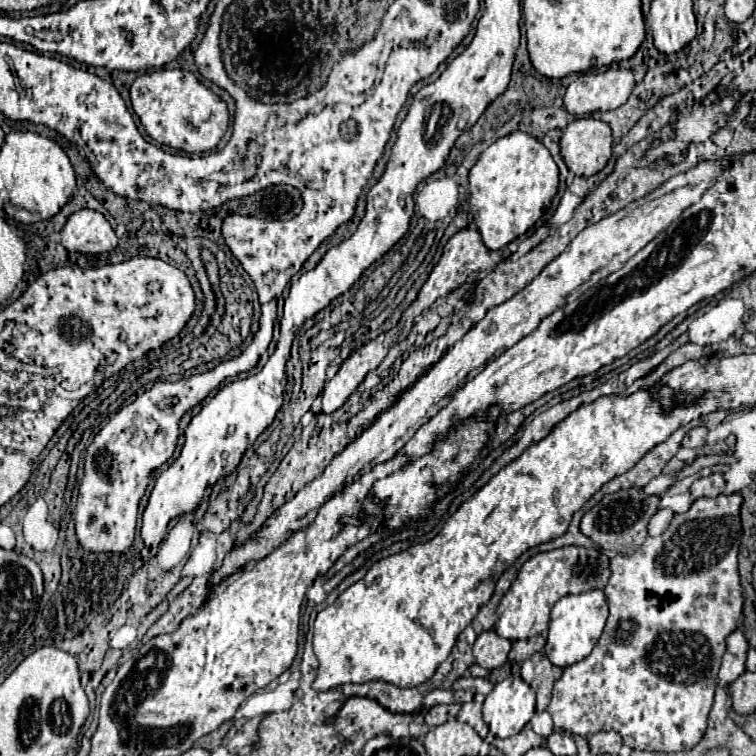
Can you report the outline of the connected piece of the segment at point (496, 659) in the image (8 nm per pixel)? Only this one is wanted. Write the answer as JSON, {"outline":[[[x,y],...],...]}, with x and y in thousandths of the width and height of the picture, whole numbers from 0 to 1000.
{"outline":[[[653,833],[638,836],[630,849],[627,849],[627,870],[630,878],[643,884],[643,886],[653,886],[661,884],[675,862],[675,847],[659,841]]]}

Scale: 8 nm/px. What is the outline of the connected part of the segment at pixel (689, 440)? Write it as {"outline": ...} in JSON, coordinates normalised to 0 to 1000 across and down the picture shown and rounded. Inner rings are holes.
{"outline":[[[923,563],[923,566],[913,569],[905,577],[905,582],[902,582],[902,593],[923,593],[923,590],[931,590],[934,574],[937,574],[937,566],[931,566],[931,563]]]}

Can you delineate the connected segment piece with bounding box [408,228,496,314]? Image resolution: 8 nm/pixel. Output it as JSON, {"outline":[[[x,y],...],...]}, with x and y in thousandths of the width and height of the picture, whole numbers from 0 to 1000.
{"outline":[[[614,302],[614,304],[603,307],[603,310],[590,320],[587,333],[585,333],[585,341],[582,341],[582,347],[574,352],[574,357],[569,360],[566,370],[561,373],[561,378],[556,381],[553,394],[550,394],[540,407],[550,407],[550,410],[556,410],[556,415],[558,415],[558,410],[569,407],[579,394],[601,386],[601,384],[603,384],[606,378],[611,378],[622,365],[627,365],[627,362],[632,362],[632,360],[648,360],[648,357],[653,354],[653,349],[656,349],[656,344],[651,341],[651,333],[640,325],[638,312],[635,312],[635,307],[632,307],[630,302],[619,302],[619,304]]]}

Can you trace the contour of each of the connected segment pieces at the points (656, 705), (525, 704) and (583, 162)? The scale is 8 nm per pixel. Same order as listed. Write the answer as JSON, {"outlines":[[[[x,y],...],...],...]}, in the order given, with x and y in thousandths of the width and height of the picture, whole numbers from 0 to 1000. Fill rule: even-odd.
{"outlines":[[[[976,653],[926,659],[910,677],[894,680],[881,704],[868,712],[857,709],[839,733],[810,738],[810,759],[799,778],[807,815],[783,865],[749,881],[743,897],[733,905],[725,942],[735,963],[765,974],[812,966],[828,987],[857,995],[897,995],[923,984],[942,937],[947,894],[960,860],[958,847],[974,833],[974,820],[981,815],[974,741],[981,706],[979,667],[981,656]]],[[[675,894],[643,921],[638,944],[653,974],[675,976],[709,944],[709,918],[688,894]]],[[[762,156],[743,172],[741,204],[762,233],[791,230],[810,206],[807,167],[788,156]]]]}

